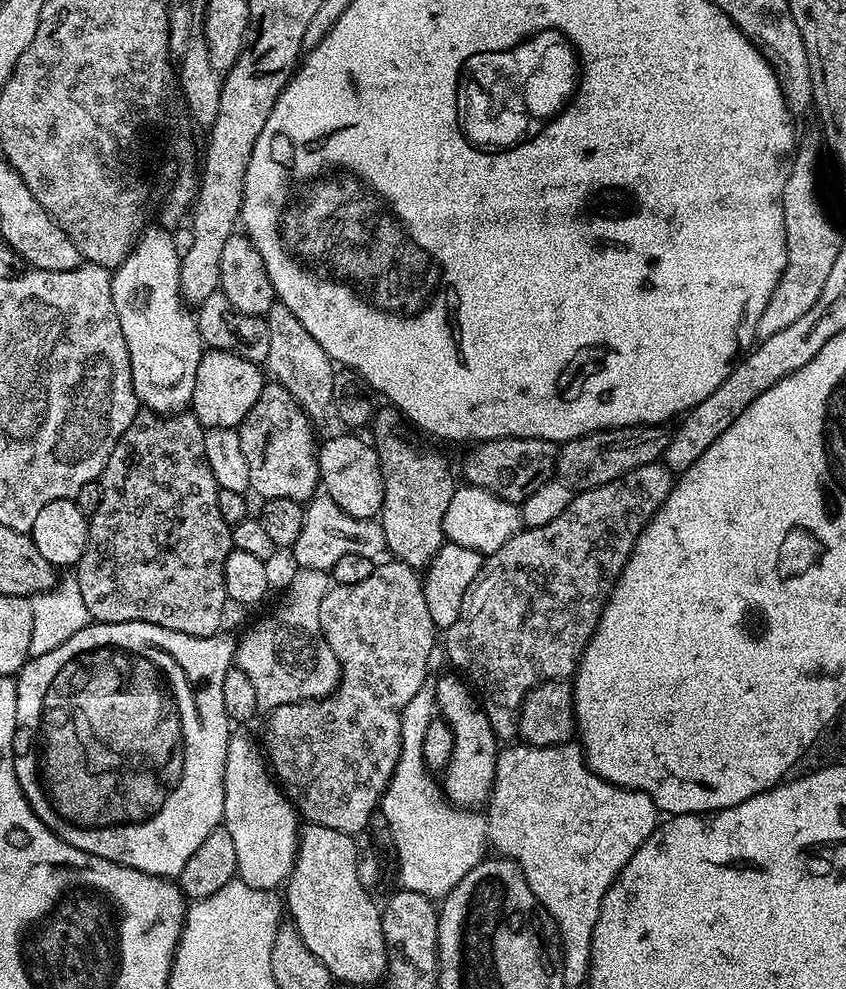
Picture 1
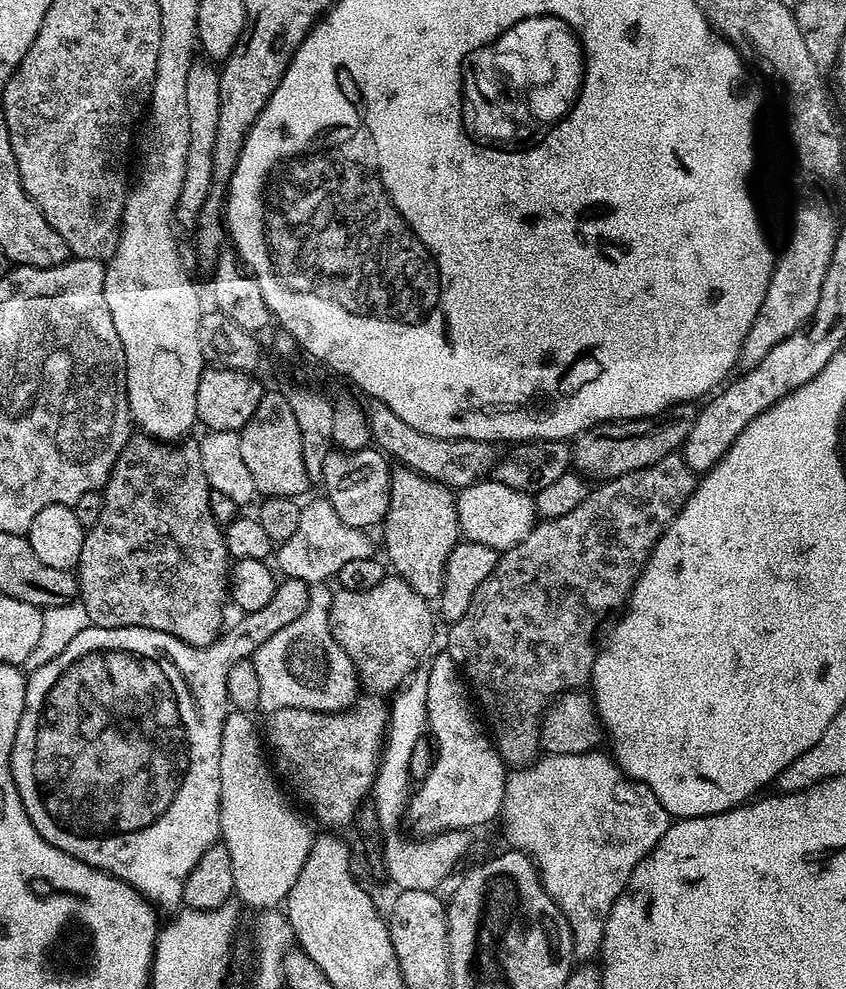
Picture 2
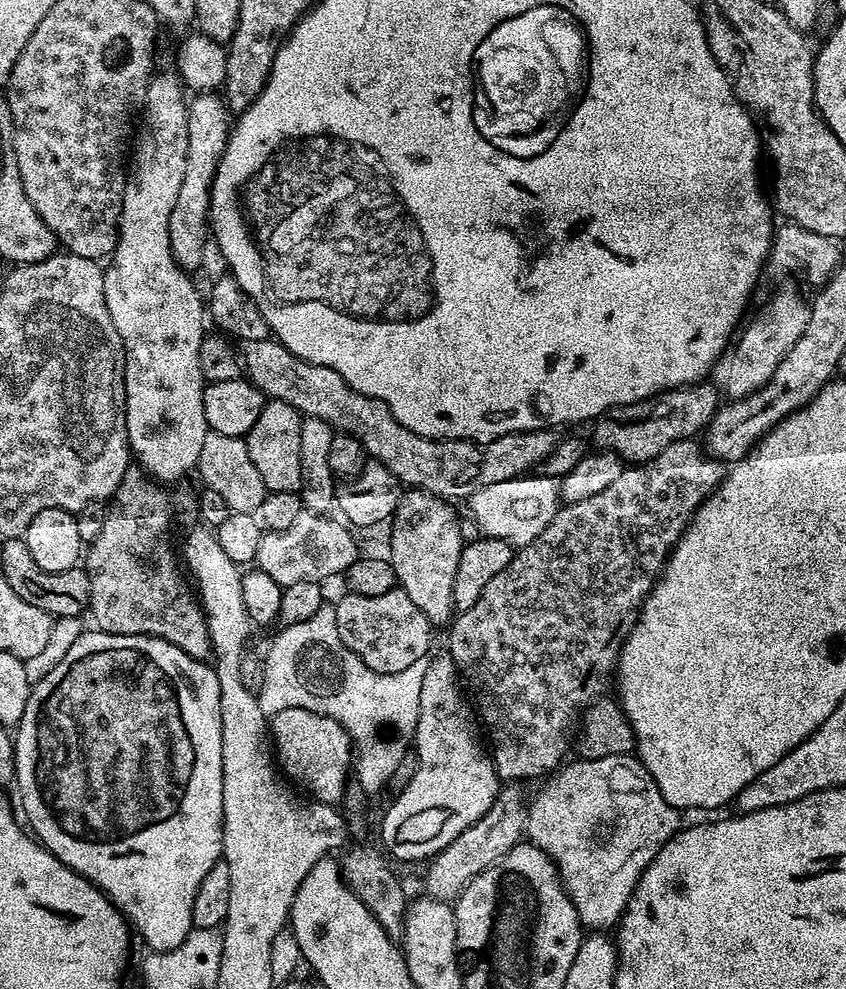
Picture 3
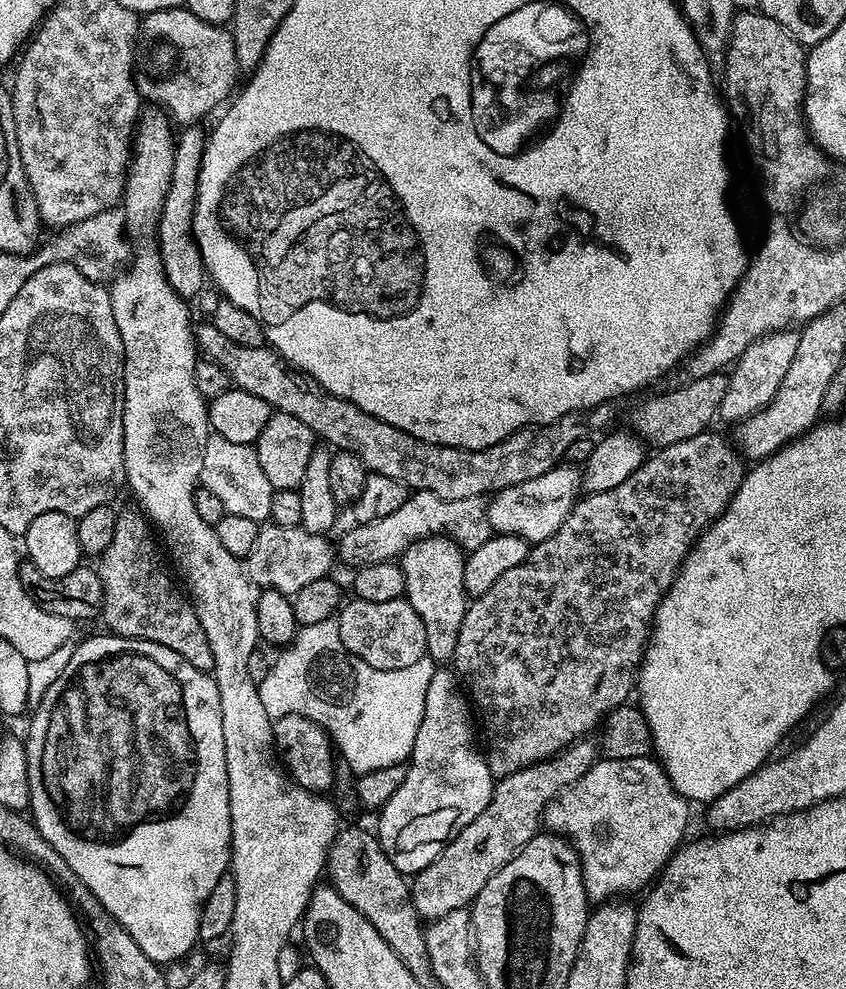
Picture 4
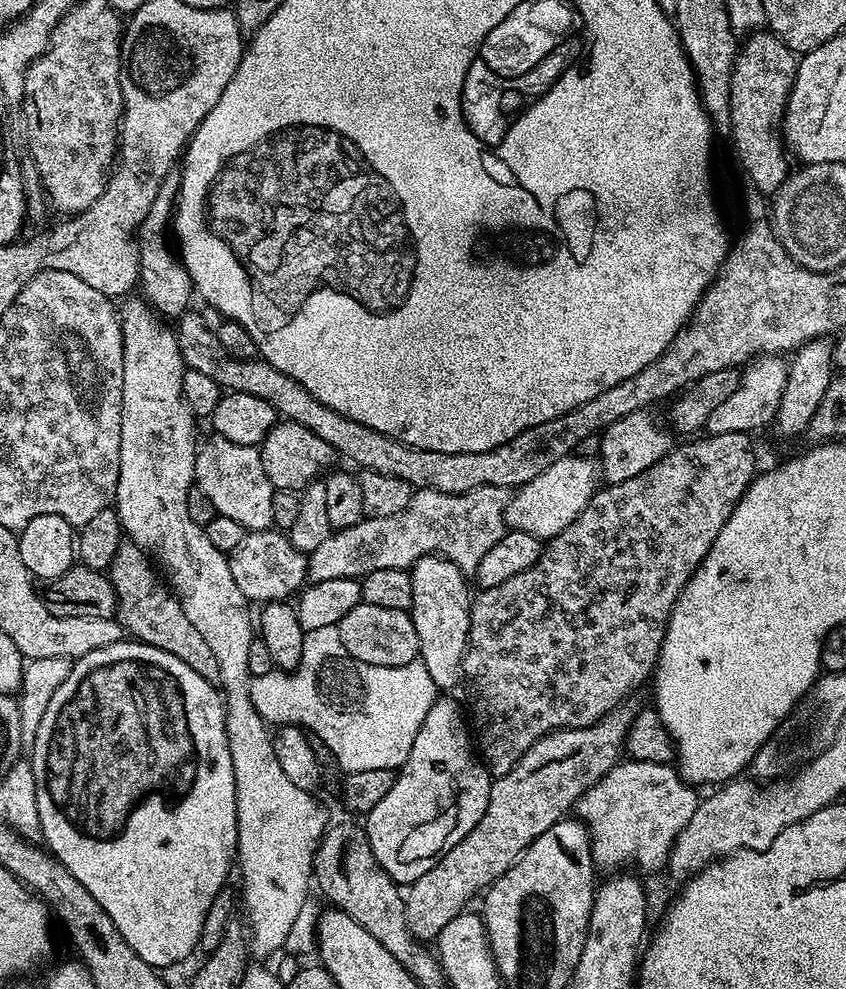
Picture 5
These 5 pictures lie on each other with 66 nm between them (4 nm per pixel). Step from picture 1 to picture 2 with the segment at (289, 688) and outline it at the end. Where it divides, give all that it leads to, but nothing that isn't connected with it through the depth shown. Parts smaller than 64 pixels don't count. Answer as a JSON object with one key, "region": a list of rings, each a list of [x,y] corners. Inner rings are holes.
{"region":[[[327,583],[313,584],[308,590],[308,608],[290,622],[290,626],[282,626],[274,638],[266,638],[262,646],[250,657],[254,670],[258,670],[258,686],[260,687],[259,711],[271,714],[283,708],[308,708],[312,712],[342,712],[357,703],[356,691],[361,691],[360,677],[356,675],[356,667],[338,646],[334,634],[330,630],[328,611],[332,605],[333,589],[328,589]]]}

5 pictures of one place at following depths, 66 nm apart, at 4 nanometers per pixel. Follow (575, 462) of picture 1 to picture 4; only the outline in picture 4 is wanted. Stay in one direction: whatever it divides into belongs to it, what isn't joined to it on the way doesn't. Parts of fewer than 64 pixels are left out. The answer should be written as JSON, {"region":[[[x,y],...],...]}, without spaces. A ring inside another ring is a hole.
{"region":[[[723,371],[706,374],[706,378],[690,380],[681,385],[681,388],[672,388],[661,396],[652,396],[642,401],[633,410],[631,427],[645,445],[659,450],[674,442],[686,442],[686,438],[694,438],[709,431],[711,424],[708,423],[717,419],[722,398],[726,398],[728,389],[728,376]]]}

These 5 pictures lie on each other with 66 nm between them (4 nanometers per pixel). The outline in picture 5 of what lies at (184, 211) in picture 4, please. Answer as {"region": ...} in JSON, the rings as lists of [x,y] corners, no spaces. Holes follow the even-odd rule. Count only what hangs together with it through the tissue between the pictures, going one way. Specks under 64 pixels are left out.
{"region":[[[173,170],[166,174],[166,178],[160,181],[160,189],[150,206],[150,210],[144,215],[140,224],[138,239],[140,242],[140,277],[138,281],[139,291],[142,290],[143,299],[147,300],[161,317],[179,318],[189,311],[188,304],[194,300],[192,279],[186,270],[184,261],[180,259],[173,241],[170,239],[170,229],[174,224],[176,199],[180,193],[180,172]]]}

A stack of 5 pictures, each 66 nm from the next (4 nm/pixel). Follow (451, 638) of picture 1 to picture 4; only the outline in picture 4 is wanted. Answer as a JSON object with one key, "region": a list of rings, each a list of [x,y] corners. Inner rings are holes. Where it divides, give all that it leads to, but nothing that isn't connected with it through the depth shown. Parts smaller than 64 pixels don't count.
{"region":[[[709,430],[694,438],[686,438],[686,442],[674,442],[653,451],[644,464],[638,466],[638,470],[634,470],[634,474],[630,474],[626,482],[614,486],[614,490],[602,490],[577,499],[566,522],[562,522],[562,526],[558,526],[558,530],[554,530],[550,538],[529,547],[526,562],[514,566],[514,570],[506,570],[506,574],[502,574],[502,578],[498,578],[498,582],[494,582],[494,586],[486,590],[486,594],[475,597],[469,603],[462,618],[462,630],[458,630],[454,671],[462,681],[475,711],[476,708],[480,711],[480,724],[484,727],[484,740],[488,743],[486,759],[493,778],[501,780],[540,760],[549,760],[563,748],[569,748],[577,740],[585,739],[589,735],[588,731],[595,724],[597,727],[619,704],[629,703],[628,695],[631,692],[633,695],[637,687],[638,669],[644,659],[644,649],[650,643],[652,622],[656,618],[656,607],[660,604],[660,599],[670,590],[684,559],[692,551],[700,535],[727,510],[728,503],[744,480],[745,461],[725,437],[724,440],[715,430]]]}

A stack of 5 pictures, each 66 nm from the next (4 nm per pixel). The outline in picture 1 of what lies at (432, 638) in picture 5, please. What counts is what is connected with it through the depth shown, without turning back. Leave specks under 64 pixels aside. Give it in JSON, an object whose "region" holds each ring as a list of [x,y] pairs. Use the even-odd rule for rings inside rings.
{"region":[[[387,410],[375,417],[374,428],[384,437],[375,441],[374,447],[380,455],[382,486],[384,497],[378,523],[386,538],[386,549],[395,559],[409,564],[417,570],[427,569],[428,564],[446,543],[444,538],[444,519],[446,506],[457,485],[452,481],[452,472],[446,461],[432,452],[419,452],[412,444],[407,444],[392,431],[396,428],[398,416],[395,411]]]}

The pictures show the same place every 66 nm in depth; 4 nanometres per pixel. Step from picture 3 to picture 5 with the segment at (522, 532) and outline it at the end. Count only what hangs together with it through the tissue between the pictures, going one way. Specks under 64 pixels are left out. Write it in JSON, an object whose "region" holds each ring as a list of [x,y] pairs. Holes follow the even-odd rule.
{"region":[[[573,454],[554,462],[550,470],[538,474],[538,478],[515,489],[504,511],[505,525],[509,529],[529,532],[541,538],[558,535],[562,530],[566,530],[566,526],[570,526],[570,522],[574,522],[574,518],[578,518],[592,501],[592,495],[598,490],[596,476],[598,480],[597,465],[587,456]]]}

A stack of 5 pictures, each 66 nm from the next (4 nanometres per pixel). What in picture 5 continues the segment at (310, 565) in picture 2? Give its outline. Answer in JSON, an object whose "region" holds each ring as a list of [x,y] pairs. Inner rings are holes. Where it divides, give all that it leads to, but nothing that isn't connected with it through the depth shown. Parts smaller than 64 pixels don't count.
{"region":[[[265,530],[262,532],[248,532],[243,542],[235,552],[231,553],[228,565],[230,572],[234,574],[234,580],[238,582],[238,588],[250,602],[271,602],[273,600],[287,601],[288,595],[299,593],[305,587],[308,580],[308,556],[298,551],[291,539],[283,531]]]}

